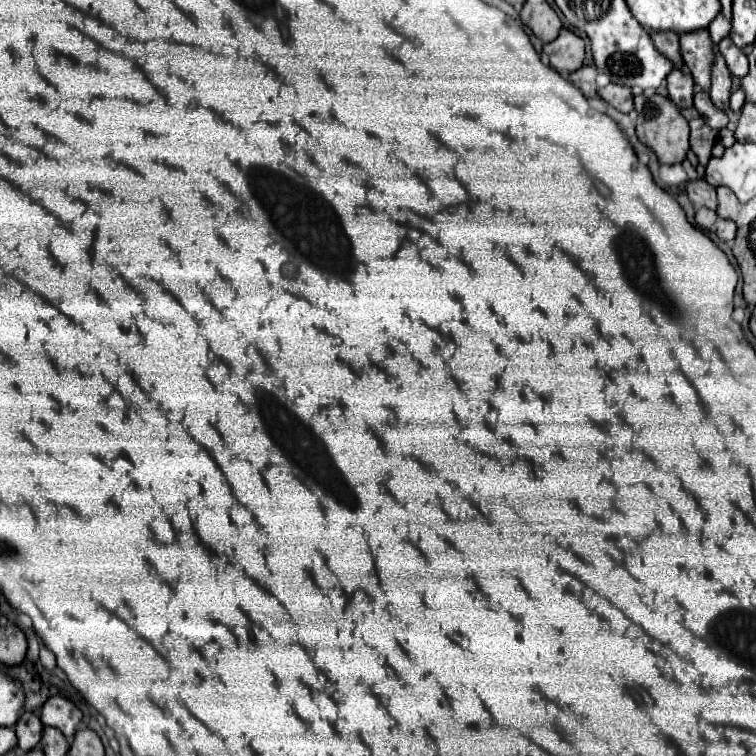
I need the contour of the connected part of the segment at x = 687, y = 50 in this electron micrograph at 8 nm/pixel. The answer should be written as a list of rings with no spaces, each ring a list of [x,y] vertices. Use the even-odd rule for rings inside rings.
[[[694,31],[692,35],[680,35],[680,53],[690,69],[694,83],[702,91],[710,89],[710,71],[714,63],[714,45],[708,31]]]

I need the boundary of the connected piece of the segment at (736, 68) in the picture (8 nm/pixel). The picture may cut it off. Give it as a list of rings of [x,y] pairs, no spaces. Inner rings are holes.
[[[730,37],[722,39],[720,45],[718,45],[718,49],[720,49],[722,57],[726,59],[726,65],[728,65],[728,69],[730,69],[732,75],[744,77],[744,75],[748,73],[748,57],[744,55],[742,49],[738,49],[738,47],[732,43]]]

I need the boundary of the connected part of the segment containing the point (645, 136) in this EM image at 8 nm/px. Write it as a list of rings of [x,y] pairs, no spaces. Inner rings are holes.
[[[638,95],[634,97],[634,105],[638,111],[638,119],[636,119],[636,135],[638,139],[650,147],[660,163],[682,163],[686,157],[686,151],[690,149],[688,145],[688,121],[680,115],[680,111],[676,109],[676,105],[662,95]]]

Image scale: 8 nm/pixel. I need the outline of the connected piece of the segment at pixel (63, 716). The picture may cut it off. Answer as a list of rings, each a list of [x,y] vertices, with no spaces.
[[[56,695],[56,697],[50,697],[44,703],[40,719],[42,719],[44,725],[60,729],[64,733],[64,737],[68,739],[68,743],[72,743],[76,725],[82,719],[82,711],[72,701],[68,701],[66,697],[58,697]]]

